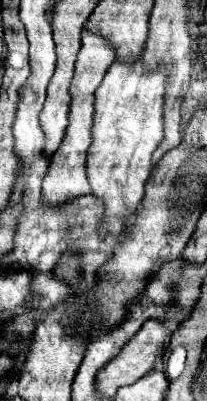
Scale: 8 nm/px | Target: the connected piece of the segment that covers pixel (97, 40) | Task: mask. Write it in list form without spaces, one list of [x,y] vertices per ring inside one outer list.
[[[83,25],[83,39],[81,39],[81,51],[77,55],[75,63],[75,77],[71,81],[71,111],[69,111],[69,125],[65,131],[65,137],[51,157],[51,167],[43,179],[43,199],[47,203],[65,203],[65,199],[73,199],[85,193],[91,193],[89,179],[87,179],[87,151],[93,143],[91,131],[93,131],[93,113],[95,113],[95,89],[101,85],[105,71],[115,59],[113,45],[109,45],[107,39],[101,39],[101,35],[95,35],[87,25]]]

